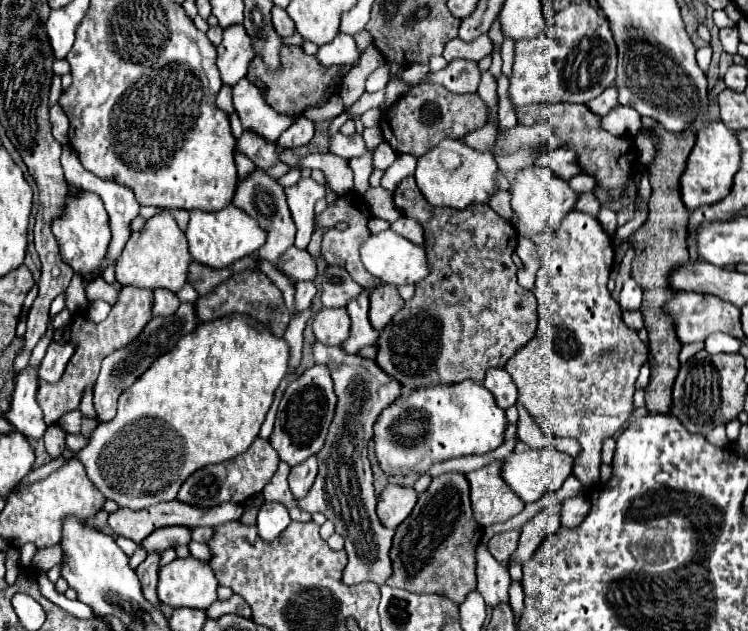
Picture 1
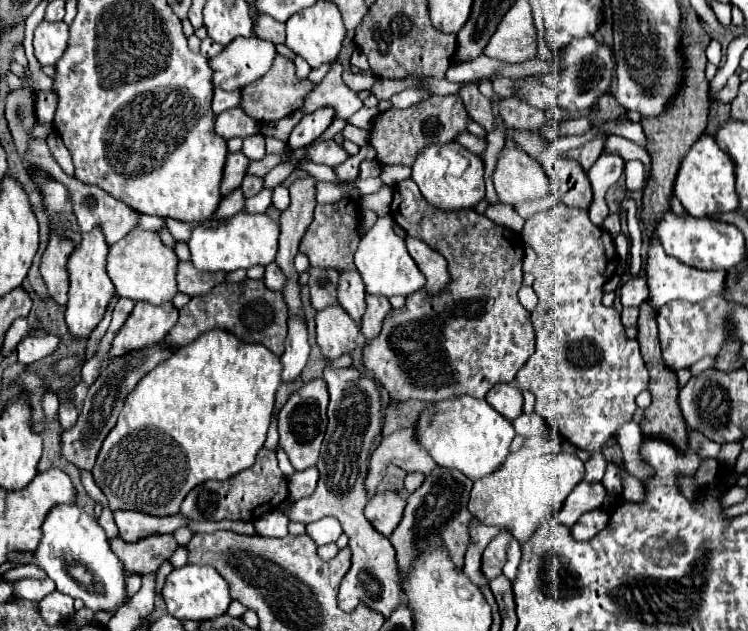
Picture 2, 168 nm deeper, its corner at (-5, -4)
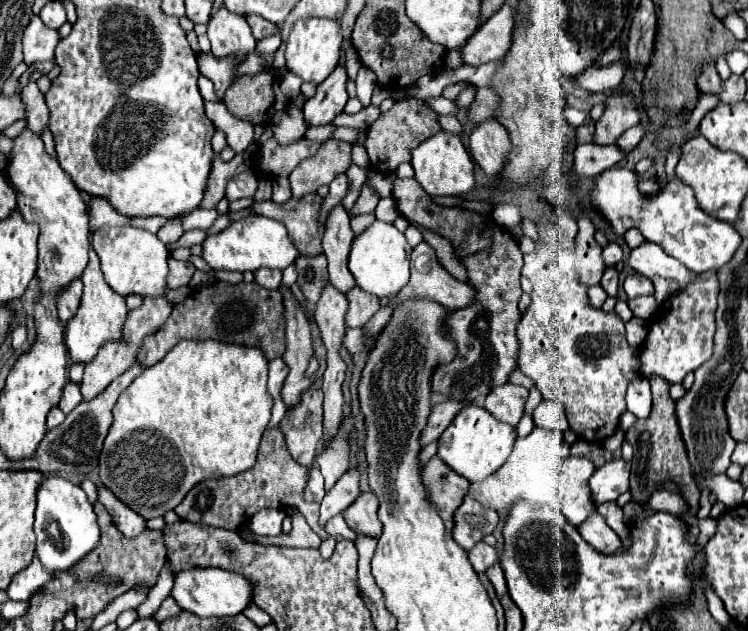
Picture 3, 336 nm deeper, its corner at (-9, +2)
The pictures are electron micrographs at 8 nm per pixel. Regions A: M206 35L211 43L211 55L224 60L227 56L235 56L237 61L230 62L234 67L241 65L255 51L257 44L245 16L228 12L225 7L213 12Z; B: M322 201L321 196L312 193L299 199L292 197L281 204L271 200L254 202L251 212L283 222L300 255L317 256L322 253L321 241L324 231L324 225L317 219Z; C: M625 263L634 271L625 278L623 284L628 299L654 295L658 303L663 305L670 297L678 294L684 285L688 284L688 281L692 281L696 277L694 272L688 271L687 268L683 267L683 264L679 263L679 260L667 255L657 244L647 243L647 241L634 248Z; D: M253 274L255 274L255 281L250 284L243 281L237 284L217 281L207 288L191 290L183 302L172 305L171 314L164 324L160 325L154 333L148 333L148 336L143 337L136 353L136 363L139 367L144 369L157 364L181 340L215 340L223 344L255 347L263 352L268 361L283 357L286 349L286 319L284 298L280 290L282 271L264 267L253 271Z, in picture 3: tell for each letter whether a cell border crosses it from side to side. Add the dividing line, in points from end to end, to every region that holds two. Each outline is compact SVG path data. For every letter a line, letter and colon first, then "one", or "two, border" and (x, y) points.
A: one
B: one
C: two, border (634, 273), (645, 275), (650, 280), (654, 287), (654, 294)
D: two, border (255, 281), (267, 289), (279, 289)

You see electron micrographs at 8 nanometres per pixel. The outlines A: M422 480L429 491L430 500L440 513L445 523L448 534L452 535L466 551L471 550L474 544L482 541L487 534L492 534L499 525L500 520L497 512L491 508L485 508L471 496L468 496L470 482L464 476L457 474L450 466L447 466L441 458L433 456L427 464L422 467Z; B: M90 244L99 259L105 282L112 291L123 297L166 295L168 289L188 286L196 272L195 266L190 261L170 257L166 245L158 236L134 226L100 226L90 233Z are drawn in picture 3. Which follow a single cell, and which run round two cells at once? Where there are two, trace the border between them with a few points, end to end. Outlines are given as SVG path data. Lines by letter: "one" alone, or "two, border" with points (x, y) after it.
A: two, border (467, 495), (454, 511), (452, 534)
B: two, border (169, 256), (167, 258), (165, 279), (167, 289)

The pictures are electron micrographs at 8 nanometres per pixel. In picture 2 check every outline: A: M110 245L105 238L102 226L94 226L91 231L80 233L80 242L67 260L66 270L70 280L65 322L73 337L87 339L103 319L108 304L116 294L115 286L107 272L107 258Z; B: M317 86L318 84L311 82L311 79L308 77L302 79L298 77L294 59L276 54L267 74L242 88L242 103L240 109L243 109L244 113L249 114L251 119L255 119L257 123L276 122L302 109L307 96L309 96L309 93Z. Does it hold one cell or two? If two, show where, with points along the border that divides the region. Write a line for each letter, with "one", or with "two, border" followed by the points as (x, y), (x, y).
A: one
B: one

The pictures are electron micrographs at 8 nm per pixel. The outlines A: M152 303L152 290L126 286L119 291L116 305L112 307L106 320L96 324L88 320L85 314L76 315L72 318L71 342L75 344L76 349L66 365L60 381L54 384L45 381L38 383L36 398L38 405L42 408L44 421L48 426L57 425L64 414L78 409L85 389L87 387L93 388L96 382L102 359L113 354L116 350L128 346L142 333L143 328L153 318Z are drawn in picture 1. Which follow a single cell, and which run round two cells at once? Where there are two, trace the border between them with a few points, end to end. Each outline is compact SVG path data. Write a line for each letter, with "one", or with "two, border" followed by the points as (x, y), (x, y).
A: one

